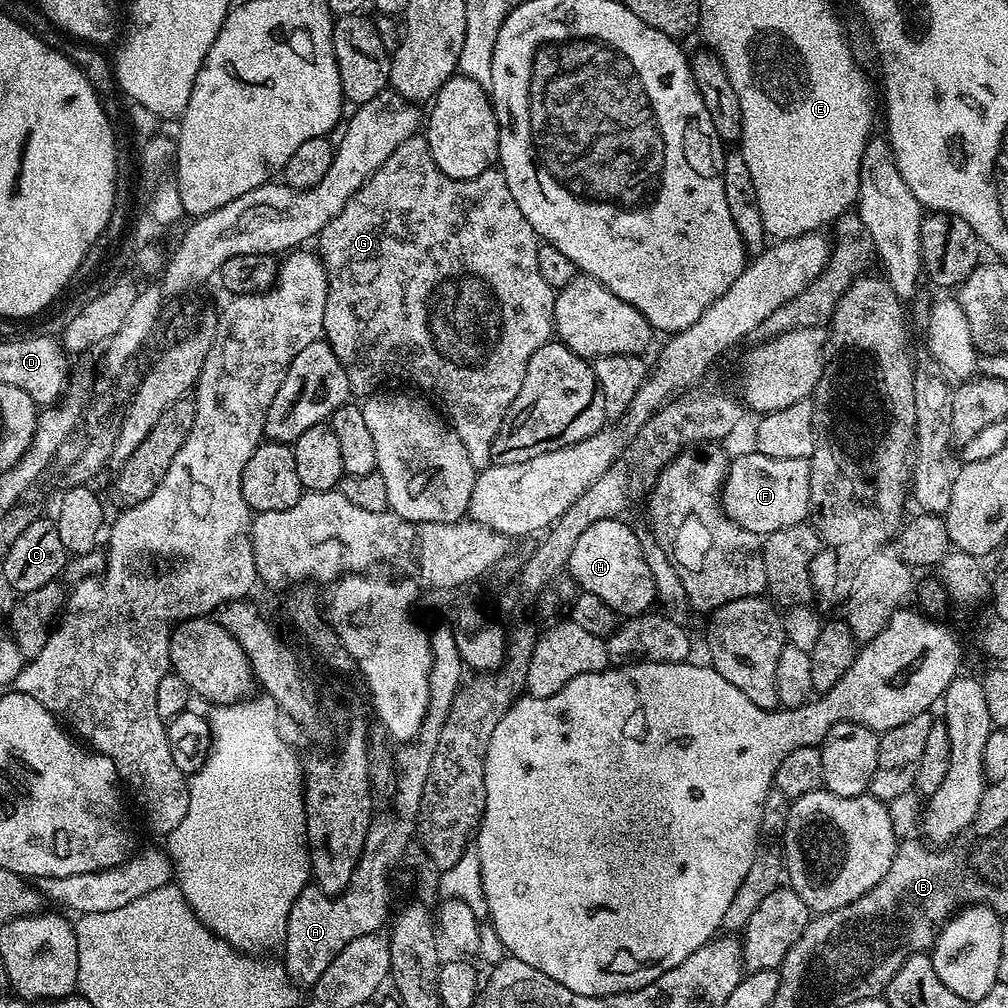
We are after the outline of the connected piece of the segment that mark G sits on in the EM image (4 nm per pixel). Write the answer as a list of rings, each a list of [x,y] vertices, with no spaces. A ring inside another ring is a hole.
[[[417,134],[406,138],[406,142],[402,142],[402,146],[398,146],[390,158],[386,158],[386,162],[382,162],[382,166],[378,166],[376,173],[370,177],[364,185],[358,189],[355,194],[348,199],[346,206],[342,206],[342,210],[334,218],[330,218],[330,222],[326,222],[326,226],[321,230],[318,237],[318,255],[324,261],[324,269],[326,270],[326,278],[328,279],[328,293],[326,294],[326,314],[324,315],[324,335],[323,339],[328,341],[328,345],[334,350],[334,354],[338,354],[338,360],[342,362],[342,370],[346,370],[346,378],[350,382],[353,393],[360,398],[367,398],[373,392],[383,389],[388,379],[396,380],[401,376],[404,380],[409,380],[412,384],[417,384],[419,391],[424,394],[433,392],[440,399],[439,407],[442,409],[443,415],[446,417],[452,429],[458,434],[458,438],[462,438],[462,446],[466,446],[466,454],[470,454],[470,462],[478,470],[483,470],[493,463],[492,447],[496,441],[497,434],[502,431],[506,417],[508,415],[508,407],[514,402],[514,398],[518,394],[518,390],[522,386],[522,378],[526,374],[526,366],[530,362],[530,358],[534,354],[534,350],[541,348],[543,344],[549,343],[554,329],[552,327],[552,315],[554,314],[554,302],[556,301],[557,289],[550,286],[550,282],[546,282],[546,278],[542,278],[542,273],[538,270],[538,250],[542,243],[537,236],[534,226],[530,226],[530,222],[526,222],[526,214],[522,214],[522,210],[518,210],[518,202],[514,202],[514,194],[510,194],[510,186],[506,186],[506,178],[504,173],[499,170],[489,170],[478,174],[478,178],[470,178],[469,180],[455,180],[446,174],[442,174],[442,170],[438,170],[438,166],[434,162],[434,158],[430,154],[430,146],[428,145],[427,135]]]

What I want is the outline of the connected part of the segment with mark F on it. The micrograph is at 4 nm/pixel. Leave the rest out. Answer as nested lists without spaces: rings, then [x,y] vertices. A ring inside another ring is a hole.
[[[749,450],[741,456],[731,457],[728,474],[722,485],[724,513],[738,526],[763,538],[769,532],[803,524],[809,519],[813,507],[810,474],[812,465],[798,458],[770,458],[766,454]]]

